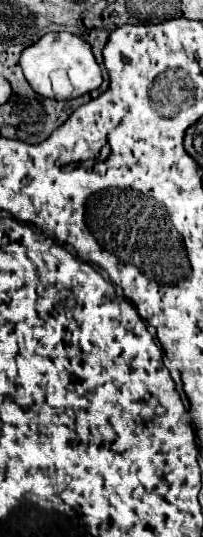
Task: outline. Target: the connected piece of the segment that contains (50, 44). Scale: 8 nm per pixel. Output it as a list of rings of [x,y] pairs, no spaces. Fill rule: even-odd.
[[[48,32],[38,42],[28,46],[20,56],[20,66],[32,90],[44,98],[70,100],[90,90],[96,90],[102,84],[102,72],[96,64],[92,48],[80,36],[70,32]]]

